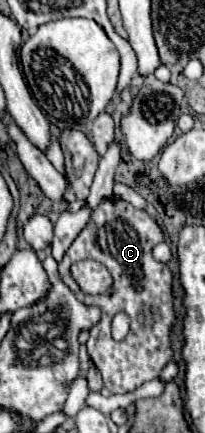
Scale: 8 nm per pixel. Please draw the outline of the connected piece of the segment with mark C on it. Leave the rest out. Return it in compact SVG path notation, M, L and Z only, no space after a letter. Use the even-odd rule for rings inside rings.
M115 199L111 209L103 209L103 219L99 223L89 223L77 235L77 239L67 249L65 257L59 261L59 277L69 285L75 297L83 305L97 305L101 309L99 323L91 329L87 341L87 353L93 365L101 371L103 383L111 393L129 393L141 387L143 383L157 379L163 367L173 359L173 325L175 325L175 295L173 295L173 273L167 265L153 259L151 249L157 243L163 243L165 235L157 221L145 211L135 209L123 199ZM93 259L103 263L115 281L115 293L103 299L101 295L85 295L71 279L69 267L75 261ZM117 311L125 311L131 317L131 331L121 343L113 343L109 325Z

